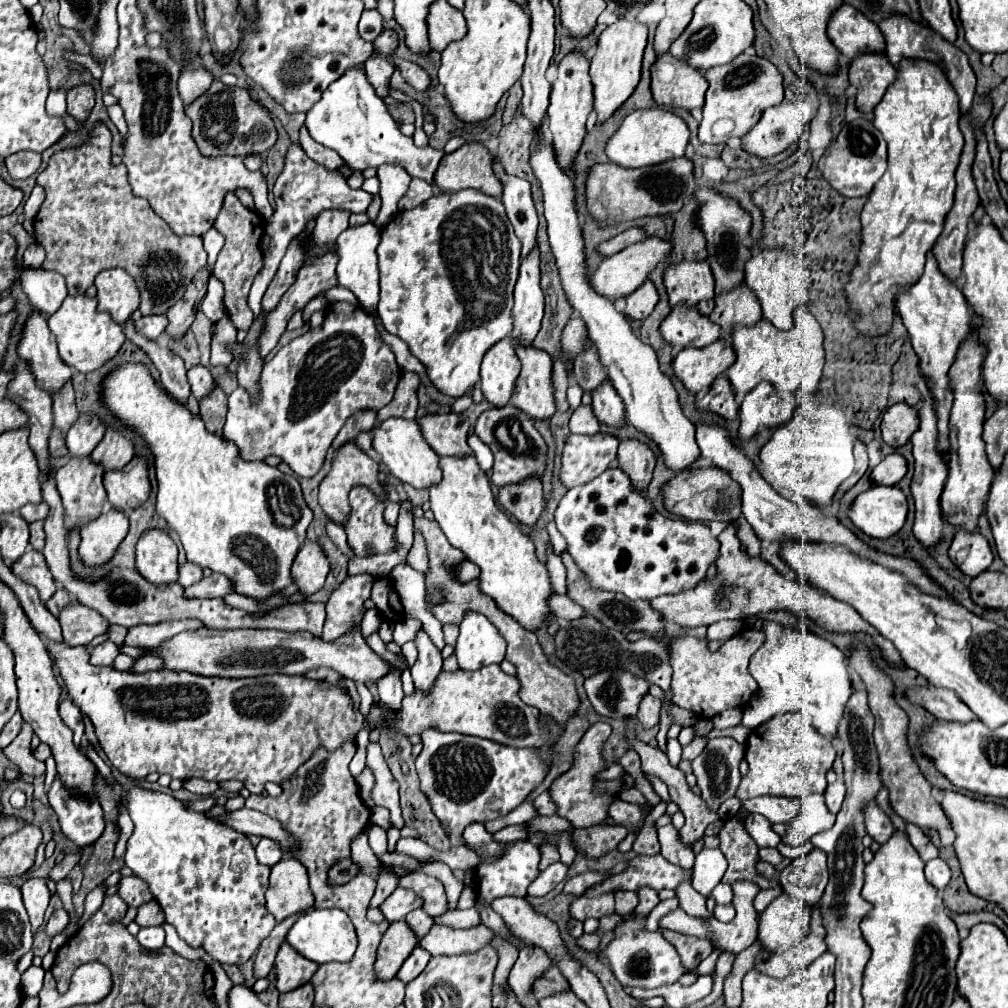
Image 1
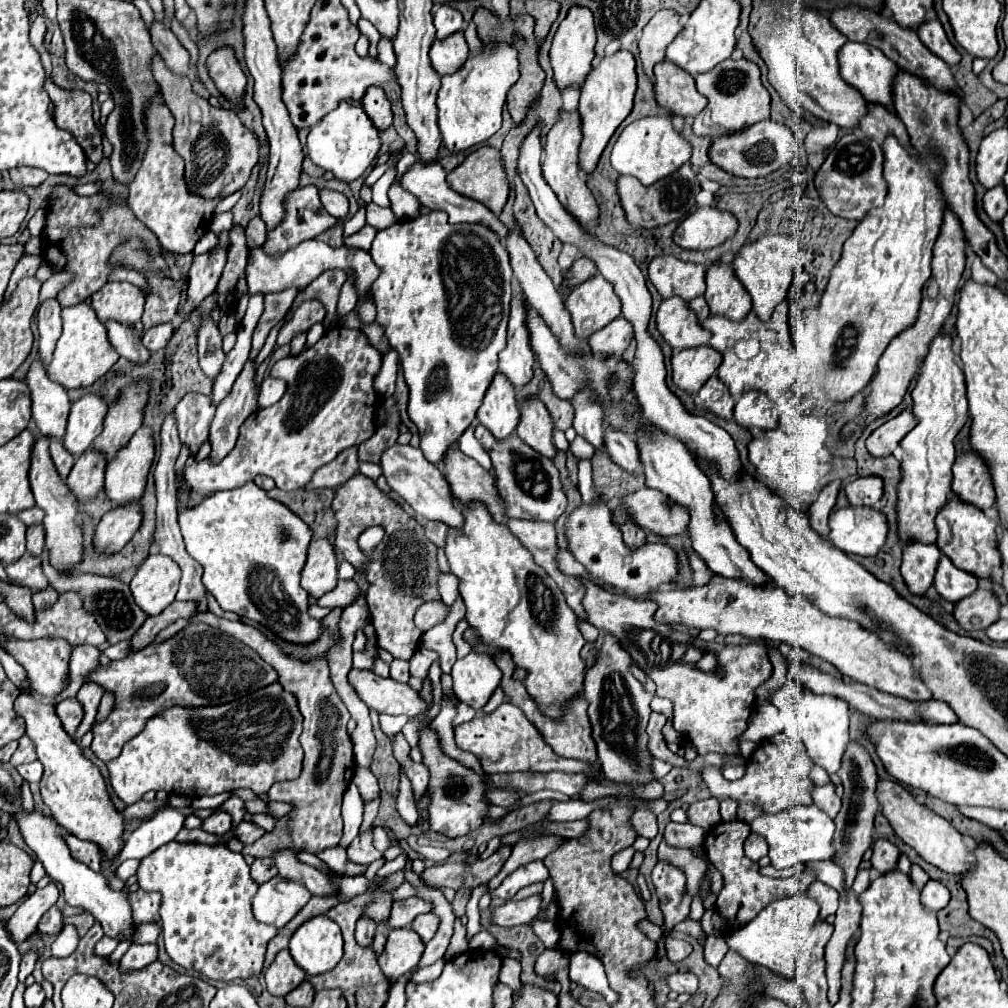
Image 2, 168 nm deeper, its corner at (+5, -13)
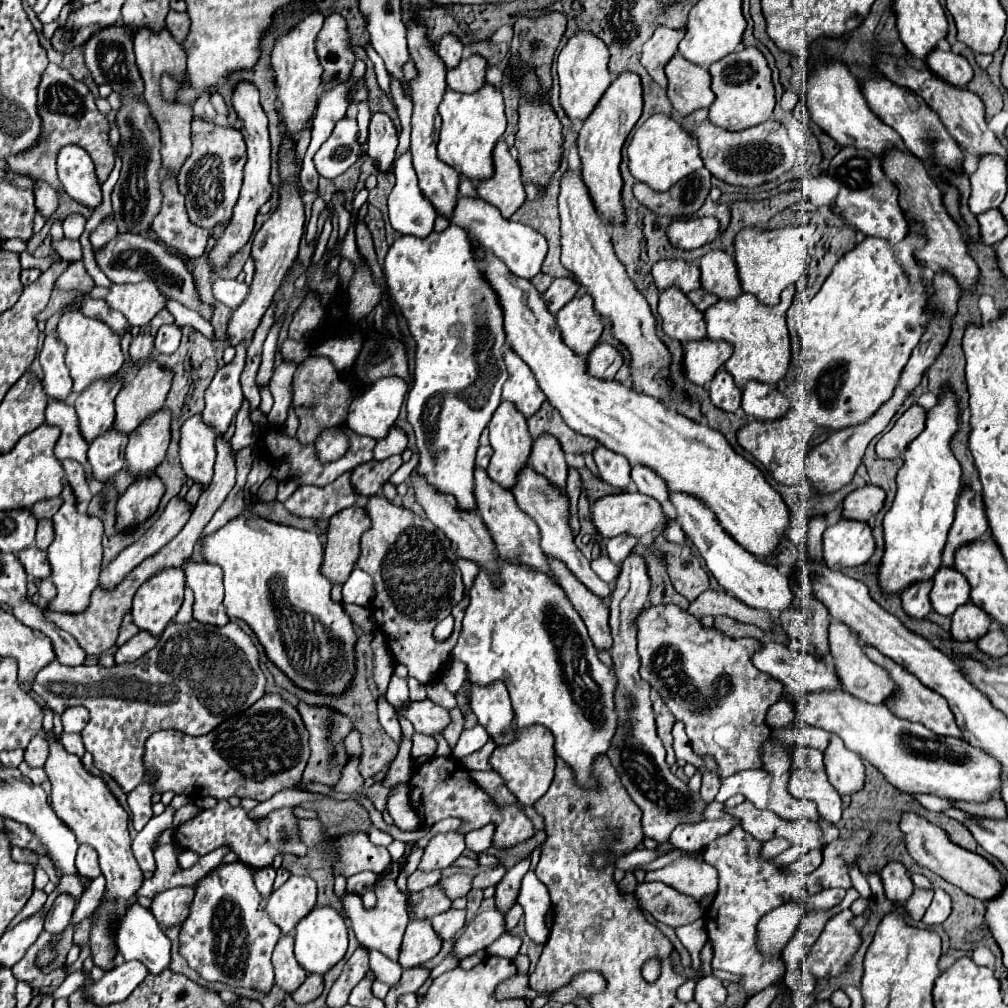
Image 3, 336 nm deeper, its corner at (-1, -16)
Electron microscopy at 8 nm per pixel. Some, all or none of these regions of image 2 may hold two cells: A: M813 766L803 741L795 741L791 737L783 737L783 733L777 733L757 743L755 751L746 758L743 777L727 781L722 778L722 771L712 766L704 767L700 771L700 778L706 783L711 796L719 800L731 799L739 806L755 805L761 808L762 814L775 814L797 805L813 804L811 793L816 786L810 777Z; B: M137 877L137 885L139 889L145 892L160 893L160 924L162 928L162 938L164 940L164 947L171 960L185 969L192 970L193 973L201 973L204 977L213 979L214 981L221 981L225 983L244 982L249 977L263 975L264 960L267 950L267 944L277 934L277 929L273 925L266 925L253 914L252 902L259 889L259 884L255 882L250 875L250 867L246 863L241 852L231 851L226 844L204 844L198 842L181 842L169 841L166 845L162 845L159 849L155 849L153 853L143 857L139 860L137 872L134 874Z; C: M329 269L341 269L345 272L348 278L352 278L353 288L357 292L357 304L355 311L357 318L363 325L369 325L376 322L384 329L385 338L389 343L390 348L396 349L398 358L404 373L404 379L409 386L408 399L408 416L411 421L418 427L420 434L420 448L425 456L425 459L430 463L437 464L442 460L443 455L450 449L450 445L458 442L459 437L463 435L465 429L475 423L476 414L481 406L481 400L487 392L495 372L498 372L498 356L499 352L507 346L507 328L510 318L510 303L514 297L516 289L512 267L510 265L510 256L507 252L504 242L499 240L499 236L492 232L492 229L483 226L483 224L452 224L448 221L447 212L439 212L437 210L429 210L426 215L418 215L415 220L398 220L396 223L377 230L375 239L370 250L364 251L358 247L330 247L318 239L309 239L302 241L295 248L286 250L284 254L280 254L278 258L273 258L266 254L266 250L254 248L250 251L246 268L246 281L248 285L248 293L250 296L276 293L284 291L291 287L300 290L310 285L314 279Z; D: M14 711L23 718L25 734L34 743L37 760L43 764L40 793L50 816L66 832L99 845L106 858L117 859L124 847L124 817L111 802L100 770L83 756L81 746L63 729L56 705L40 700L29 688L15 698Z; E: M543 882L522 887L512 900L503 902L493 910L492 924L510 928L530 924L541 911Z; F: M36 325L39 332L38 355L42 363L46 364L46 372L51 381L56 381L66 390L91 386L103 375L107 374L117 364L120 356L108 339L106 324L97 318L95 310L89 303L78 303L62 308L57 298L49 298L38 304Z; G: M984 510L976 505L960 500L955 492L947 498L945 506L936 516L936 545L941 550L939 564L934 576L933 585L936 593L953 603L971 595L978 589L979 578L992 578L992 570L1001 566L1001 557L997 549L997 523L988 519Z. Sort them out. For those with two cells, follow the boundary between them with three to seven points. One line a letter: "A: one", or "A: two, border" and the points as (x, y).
A: one
B: one
C: two, border (370, 250), (370, 256), (380, 270), (370, 289), (376, 309), (376, 321)
D: one
E: two, border (540, 894), (526, 897), (512, 900)
F: two, border (62, 308), (60, 313), (61, 332), (56, 340), (51, 358), (46, 364)
G: two, border (942, 554), (956, 566), (972, 572), (978, 578)

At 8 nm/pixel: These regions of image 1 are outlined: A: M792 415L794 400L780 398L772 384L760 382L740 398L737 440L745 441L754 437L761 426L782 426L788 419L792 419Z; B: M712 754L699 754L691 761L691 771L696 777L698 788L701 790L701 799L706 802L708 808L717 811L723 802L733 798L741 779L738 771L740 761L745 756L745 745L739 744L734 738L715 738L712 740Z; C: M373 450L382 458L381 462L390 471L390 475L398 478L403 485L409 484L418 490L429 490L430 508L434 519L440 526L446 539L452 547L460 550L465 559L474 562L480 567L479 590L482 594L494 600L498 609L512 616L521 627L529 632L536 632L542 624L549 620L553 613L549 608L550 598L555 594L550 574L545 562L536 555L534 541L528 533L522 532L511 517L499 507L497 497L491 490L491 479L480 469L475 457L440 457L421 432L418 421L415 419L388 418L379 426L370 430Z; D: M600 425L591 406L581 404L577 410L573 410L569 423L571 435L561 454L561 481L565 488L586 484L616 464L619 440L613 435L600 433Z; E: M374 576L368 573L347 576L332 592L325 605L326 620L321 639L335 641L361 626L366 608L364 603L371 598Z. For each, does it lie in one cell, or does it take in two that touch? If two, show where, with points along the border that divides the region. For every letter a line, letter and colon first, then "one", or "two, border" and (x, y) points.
A: one
B: one
C: two, border (441, 457), (438, 460), (442, 473), (441, 479), (429, 489)
D: two, border (599, 433), (585, 434), (571, 434)
E: one

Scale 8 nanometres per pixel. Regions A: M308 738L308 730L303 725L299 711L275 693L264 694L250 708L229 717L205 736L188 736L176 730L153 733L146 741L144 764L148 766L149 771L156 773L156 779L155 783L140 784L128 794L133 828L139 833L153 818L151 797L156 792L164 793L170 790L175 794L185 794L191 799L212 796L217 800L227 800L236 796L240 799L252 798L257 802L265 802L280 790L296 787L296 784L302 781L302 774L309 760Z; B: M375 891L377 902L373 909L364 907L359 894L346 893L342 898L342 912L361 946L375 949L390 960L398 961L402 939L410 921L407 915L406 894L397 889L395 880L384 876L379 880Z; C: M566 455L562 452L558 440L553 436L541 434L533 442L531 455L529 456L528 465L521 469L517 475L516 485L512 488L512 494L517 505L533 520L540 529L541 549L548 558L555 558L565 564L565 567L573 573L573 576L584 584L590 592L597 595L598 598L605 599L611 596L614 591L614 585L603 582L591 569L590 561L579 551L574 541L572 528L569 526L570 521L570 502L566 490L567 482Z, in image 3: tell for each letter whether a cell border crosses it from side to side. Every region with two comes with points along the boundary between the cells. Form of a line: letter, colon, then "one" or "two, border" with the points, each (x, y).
A: one
B: one
C: two, border (528, 464), (551, 484), (564, 491)

